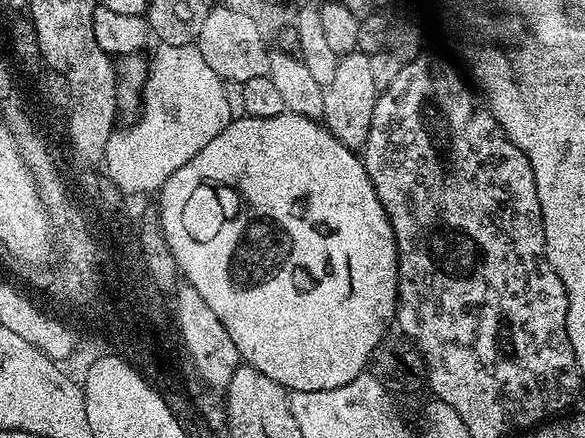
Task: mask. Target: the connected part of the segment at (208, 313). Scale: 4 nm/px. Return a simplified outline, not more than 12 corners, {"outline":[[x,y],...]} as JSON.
{"outline":[[175,289],[174,324],[195,375],[227,389],[242,361],[198,290]]}

